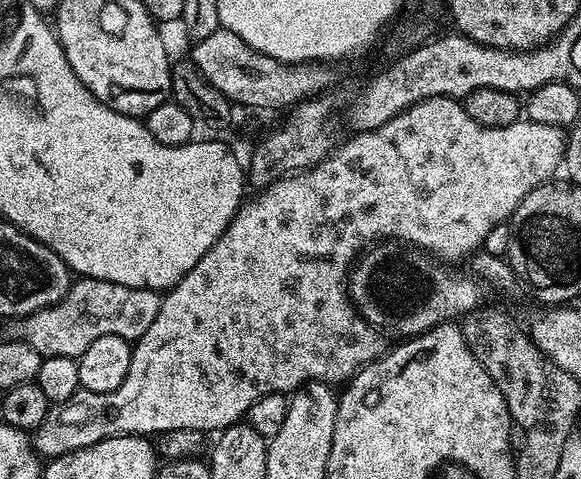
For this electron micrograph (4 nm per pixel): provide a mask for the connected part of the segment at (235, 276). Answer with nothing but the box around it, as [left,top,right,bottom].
[31,97,565,459]

